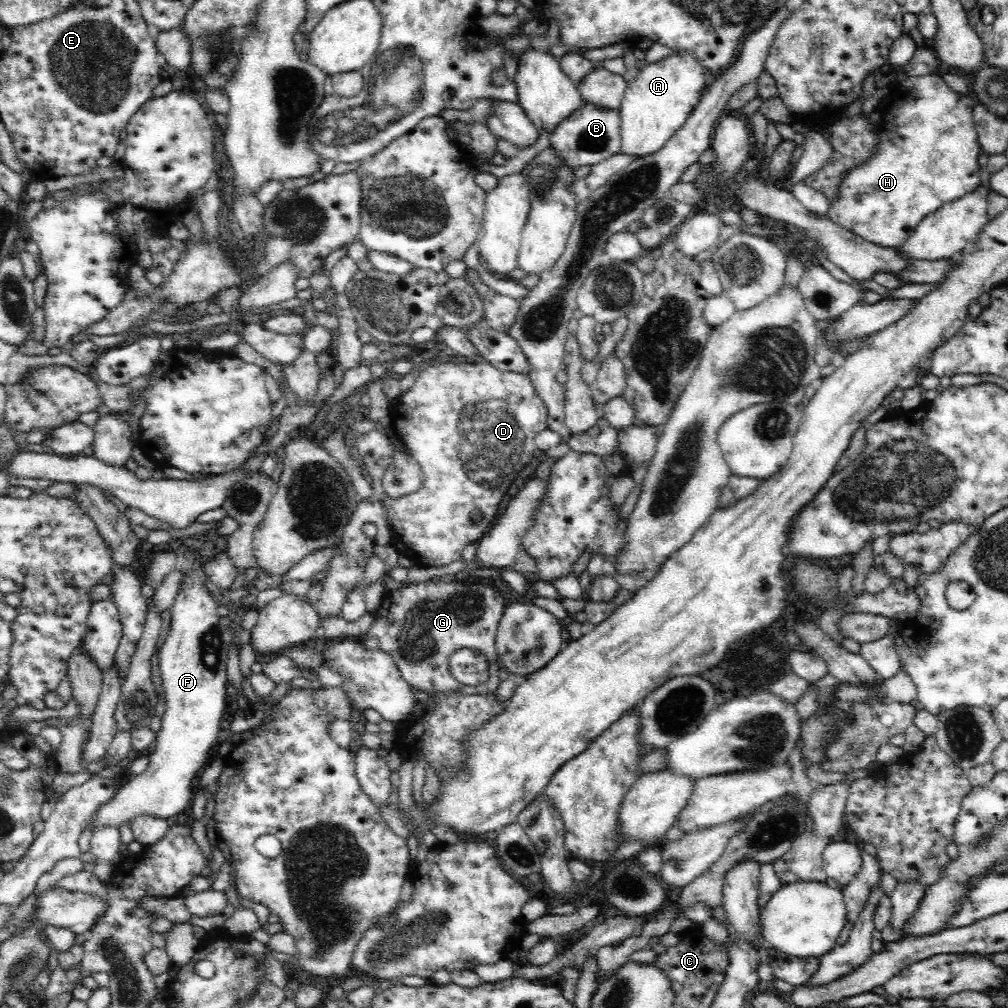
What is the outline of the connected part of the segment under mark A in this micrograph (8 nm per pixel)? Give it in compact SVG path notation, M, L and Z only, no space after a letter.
M687 50L647 63L636 78L627 84L619 111L622 116L621 152L628 156L644 156L662 148L664 142L678 131L698 104L700 92L706 86L705 68Z

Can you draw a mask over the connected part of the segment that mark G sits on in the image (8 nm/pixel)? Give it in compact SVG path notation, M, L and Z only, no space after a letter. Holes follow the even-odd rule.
M492 572L480 578L480 582L466 580L465 575L454 580L404 584L398 589L386 590L380 606L372 613L372 624L364 640L369 637L378 640L378 649L396 663L402 679L429 696L490 694L501 682L498 671L502 663L497 655L495 636L506 608L506 600L496 589L496 574ZM458 648L470 648L487 658L489 677L485 683L466 686L450 676L448 656Z

